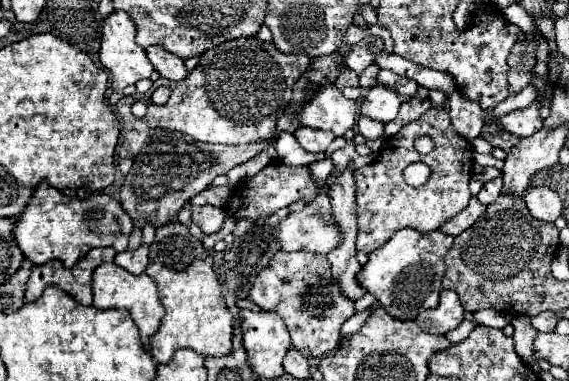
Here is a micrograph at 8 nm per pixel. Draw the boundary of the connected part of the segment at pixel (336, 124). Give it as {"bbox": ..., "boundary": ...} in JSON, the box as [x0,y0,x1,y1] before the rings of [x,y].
{"bbox":[298,85,356,137],"boundary":[[[328,85],[310,103],[304,103],[298,113],[300,125],[312,129],[328,129],[334,135],[342,137],[356,123],[356,101],[342,97],[342,93]]]}

